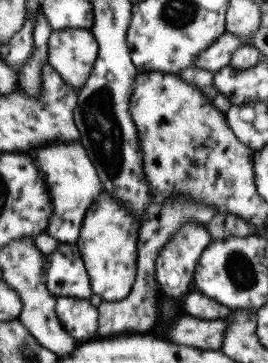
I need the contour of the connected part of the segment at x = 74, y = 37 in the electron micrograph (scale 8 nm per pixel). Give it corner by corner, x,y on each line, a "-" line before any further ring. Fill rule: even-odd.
90,29
54,30
49,36
47,62
70,87
81,90
92,74
98,49

